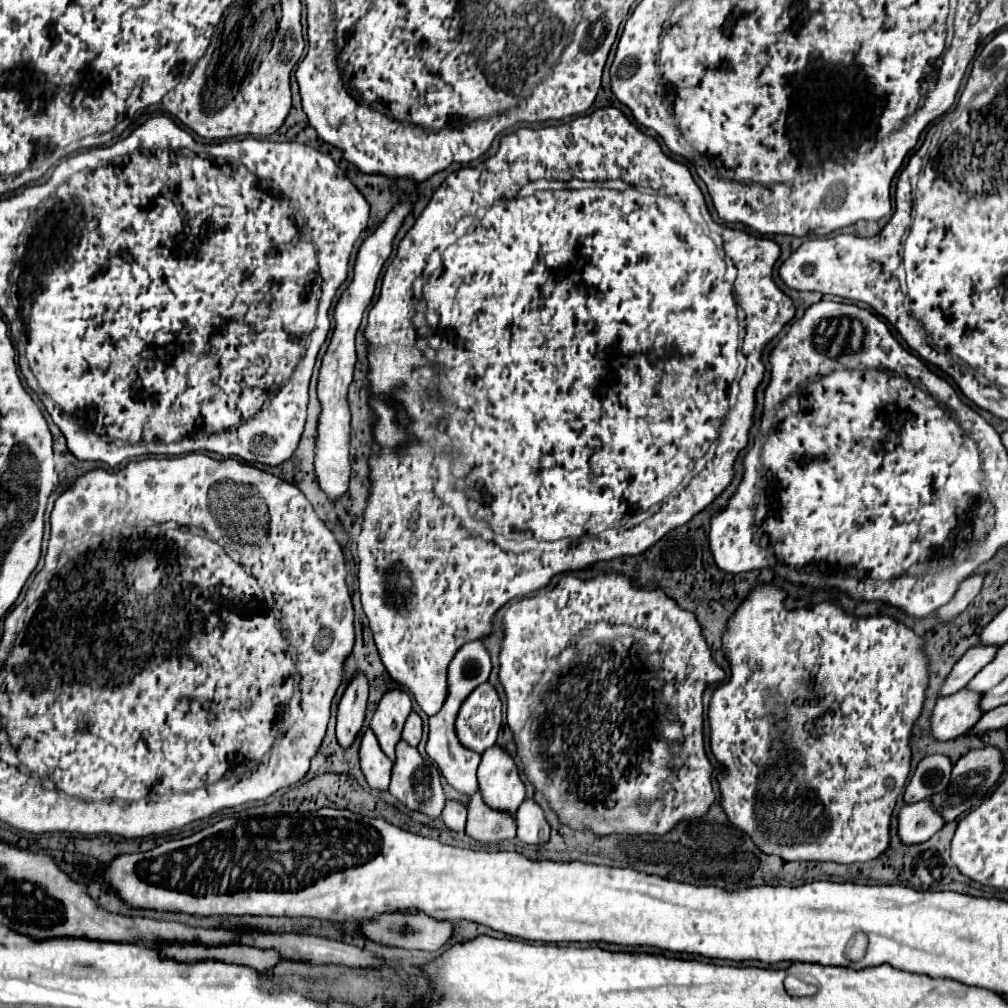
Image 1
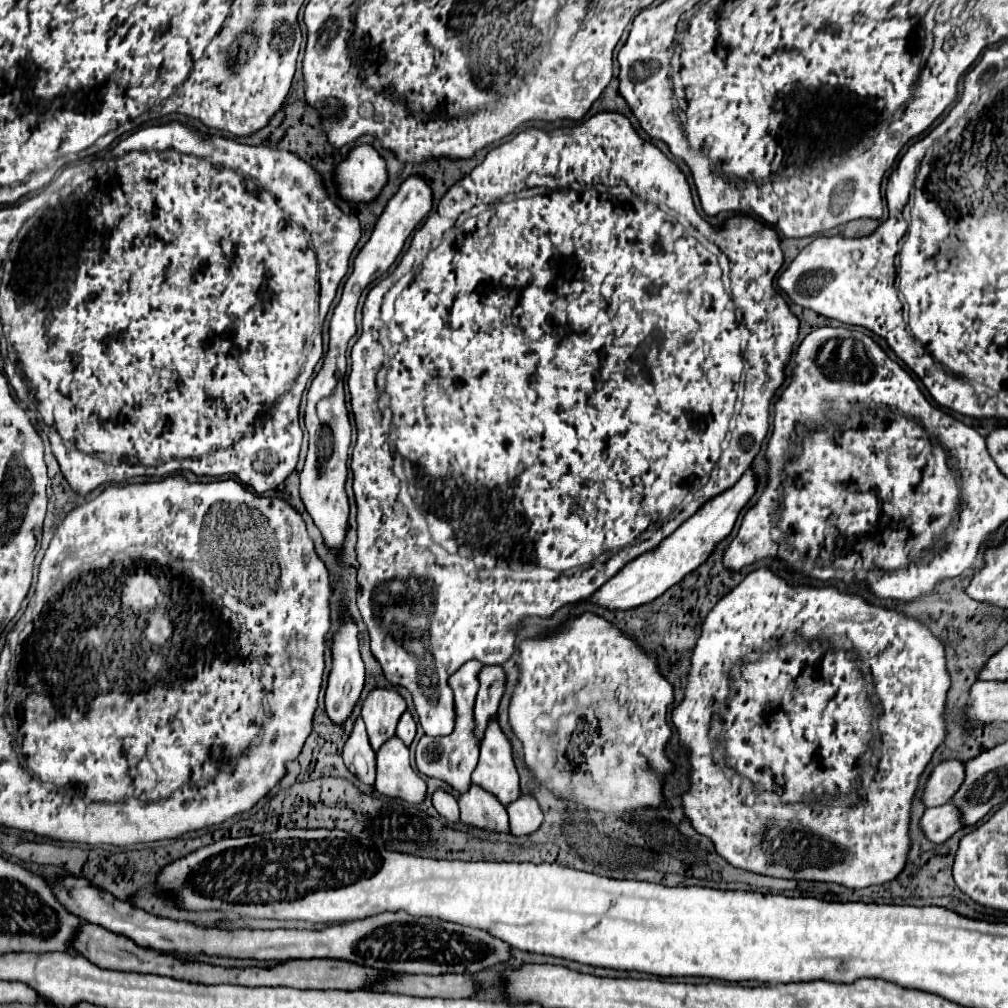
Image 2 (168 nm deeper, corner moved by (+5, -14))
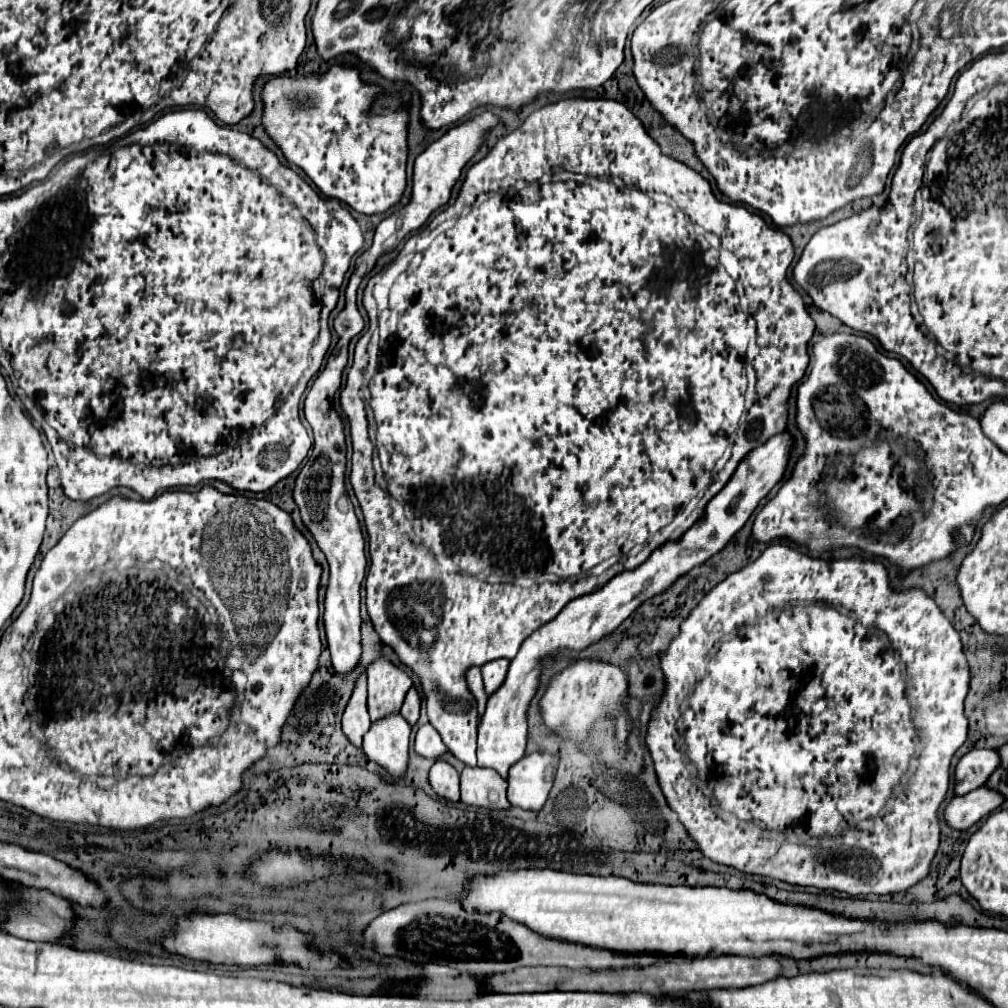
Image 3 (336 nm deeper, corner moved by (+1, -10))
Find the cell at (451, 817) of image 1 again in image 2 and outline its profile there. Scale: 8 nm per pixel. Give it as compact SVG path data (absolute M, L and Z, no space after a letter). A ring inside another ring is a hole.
M435 789L431 799L433 799L433 807L447 821L459 821L459 805L457 805L457 799L451 793L447 793L445 789Z

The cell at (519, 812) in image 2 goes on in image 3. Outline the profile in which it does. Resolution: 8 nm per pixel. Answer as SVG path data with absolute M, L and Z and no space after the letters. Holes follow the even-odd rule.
M531 753L509 771L507 799L513 807L541 811L553 785L557 757L547 753Z

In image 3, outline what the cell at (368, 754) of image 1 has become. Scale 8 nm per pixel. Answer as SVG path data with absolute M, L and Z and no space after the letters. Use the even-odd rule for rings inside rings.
M361 675L357 679L351 701L347 703L347 709L343 713L343 733L355 747L361 747L361 739L365 731L369 731L369 727L371 721L367 713L367 677Z

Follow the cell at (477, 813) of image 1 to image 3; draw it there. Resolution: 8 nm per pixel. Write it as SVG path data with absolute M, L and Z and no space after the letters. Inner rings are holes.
M465 767L461 773L461 803L471 807L485 807L485 809L509 809L509 801L505 797L507 781L501 779L493 769L481 767Z

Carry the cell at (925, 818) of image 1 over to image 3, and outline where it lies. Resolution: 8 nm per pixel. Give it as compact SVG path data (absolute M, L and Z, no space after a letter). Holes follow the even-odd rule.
M987 787L973 789L967 795L953 797L953 801L945 809L945 821L951 829L969 829L985 815L995 811L1005 799Z

